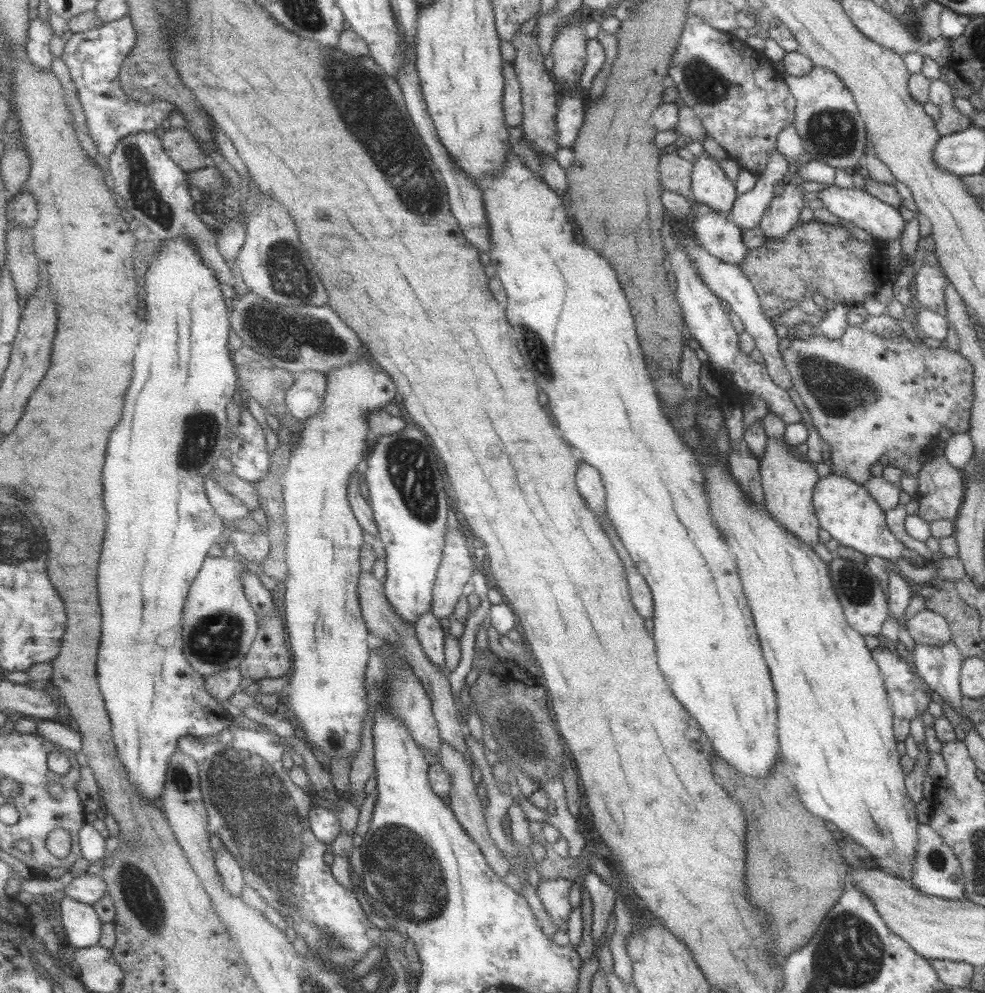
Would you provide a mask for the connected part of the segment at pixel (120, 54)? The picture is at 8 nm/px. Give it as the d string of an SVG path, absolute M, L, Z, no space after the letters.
M125 16L101 27L73 33L61 56L77 87L91 138L99 154L105 158L111 157L116 146L130 134L155 132L159 126L165 124L165 120L169 121L171 114L177 109L176 104L161 95L157 96L150 105L143 105L123 92L117 74L121 70L122 60L137 46L137 42L139 38L133 19Z

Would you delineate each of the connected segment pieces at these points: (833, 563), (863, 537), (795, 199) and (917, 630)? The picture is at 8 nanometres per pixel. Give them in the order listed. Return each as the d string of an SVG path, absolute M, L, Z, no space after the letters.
M835 556L827 565L831 584L847 624L863 636L869 634L869 636L877 637L880 634L881 624L888 615L886 596L881 590L879 581L865 564L858 561Z
M829 474L827 477L820 478L820 480L816 482L812 493L812 506L817 517L818 526L827 531L831 539L837 541L838 545L849 546L849 548L861 552L864 556L878 556L881 559L889 559L893 562L895 562L897 558L903 558L903 560L906 560L914 567L923 567L927 563L918 552L905 548L905 546L901 545L901 543L893 537L893 534L887 529L884 511L877 506L873 498L870 498L863 485L856 484L856 482L847 478Z
M795 175L783 187L781 195L774 196L759 221L759 228L767 238L783 238L799 220L803 199L799 185L804 180Z
M926 609L902 621L902 624L915 644L941 646L949 642L952 637L945 618Z

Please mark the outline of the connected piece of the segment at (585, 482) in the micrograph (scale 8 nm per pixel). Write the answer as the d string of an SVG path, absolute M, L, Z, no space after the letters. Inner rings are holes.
M581 461L580 470L576 476L577 487L579 487L585 501L589 503L589 511L596 515L599 524L603 523L603 518L608 518L608 512L605 510L607 492L604 491L600 472L589 463Z

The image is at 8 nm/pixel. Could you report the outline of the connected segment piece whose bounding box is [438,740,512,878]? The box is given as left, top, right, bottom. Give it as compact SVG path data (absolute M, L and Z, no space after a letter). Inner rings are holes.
M441 740L440 758L438 761L445 767L446 771L452 775L452 792L449 794L448 803L452 806L454 813L457 815L461 826L465 827L470 835L479 843L481 850L488 859L488 863L497 874L504 878L507 874L511 874L512 864L504 855L504 852L497 846L493 836L489 834L488 820L485 818L485 807L481 804L481 798L477 794L477 786L473 782L473 766L469 765L466 758L460 752L455 750L453 745L445 743Z

